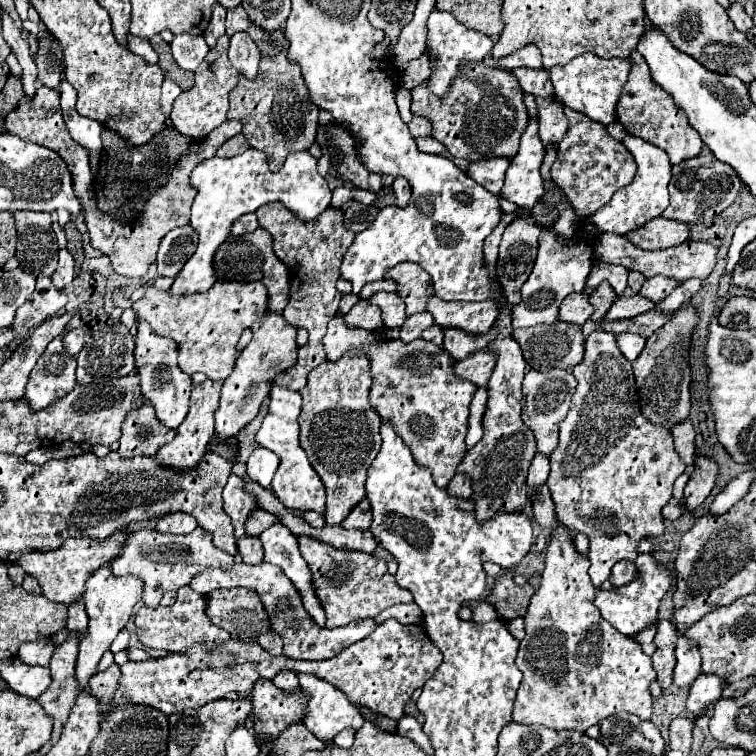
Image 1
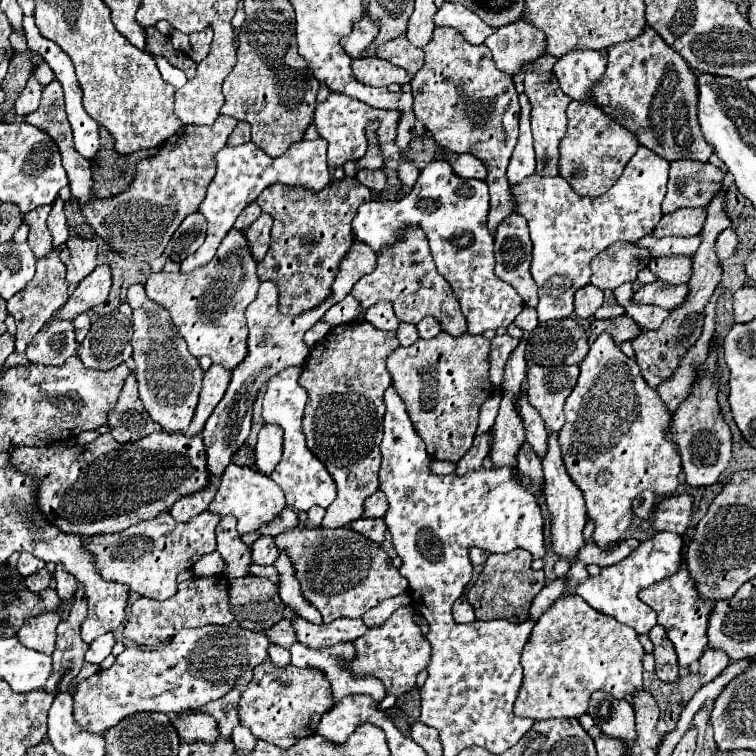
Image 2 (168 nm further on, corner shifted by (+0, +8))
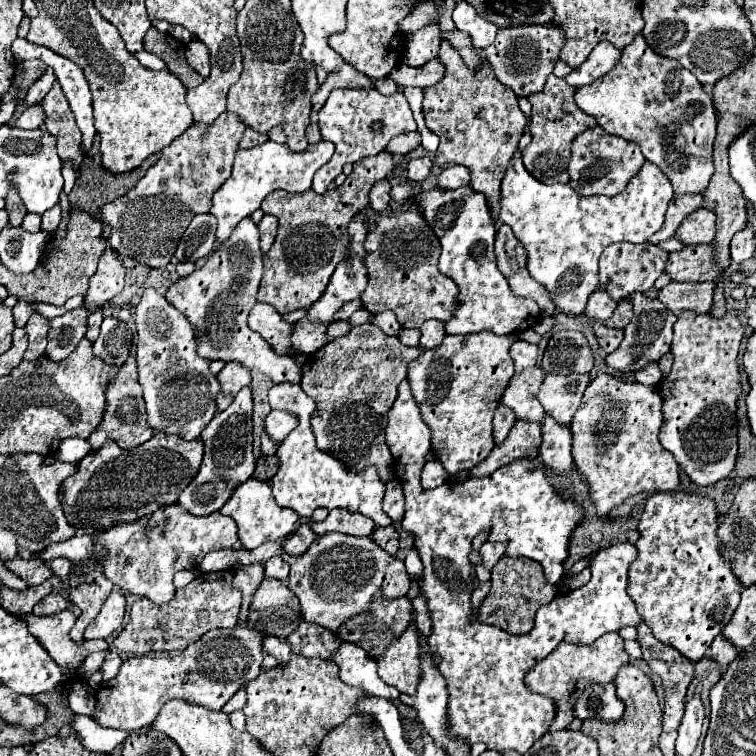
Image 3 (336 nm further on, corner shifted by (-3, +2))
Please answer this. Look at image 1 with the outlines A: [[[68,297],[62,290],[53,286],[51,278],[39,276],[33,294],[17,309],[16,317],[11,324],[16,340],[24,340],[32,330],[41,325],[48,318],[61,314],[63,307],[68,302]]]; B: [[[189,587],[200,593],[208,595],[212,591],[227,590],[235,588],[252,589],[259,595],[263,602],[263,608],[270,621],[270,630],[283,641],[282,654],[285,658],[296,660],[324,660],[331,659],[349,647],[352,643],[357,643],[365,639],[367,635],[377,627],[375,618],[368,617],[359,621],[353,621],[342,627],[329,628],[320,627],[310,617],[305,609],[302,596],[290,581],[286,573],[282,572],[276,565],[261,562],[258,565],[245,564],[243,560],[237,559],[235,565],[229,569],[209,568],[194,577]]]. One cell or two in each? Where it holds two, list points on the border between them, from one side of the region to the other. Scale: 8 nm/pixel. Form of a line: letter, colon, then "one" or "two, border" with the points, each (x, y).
A: one
B: one

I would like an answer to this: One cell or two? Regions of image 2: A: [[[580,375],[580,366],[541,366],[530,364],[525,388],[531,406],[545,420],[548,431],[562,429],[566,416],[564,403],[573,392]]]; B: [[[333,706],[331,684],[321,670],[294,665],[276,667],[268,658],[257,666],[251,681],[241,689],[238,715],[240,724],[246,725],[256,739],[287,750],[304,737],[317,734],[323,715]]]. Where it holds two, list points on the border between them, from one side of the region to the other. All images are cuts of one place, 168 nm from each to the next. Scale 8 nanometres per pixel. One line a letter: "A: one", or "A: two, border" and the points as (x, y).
A: one
B: one

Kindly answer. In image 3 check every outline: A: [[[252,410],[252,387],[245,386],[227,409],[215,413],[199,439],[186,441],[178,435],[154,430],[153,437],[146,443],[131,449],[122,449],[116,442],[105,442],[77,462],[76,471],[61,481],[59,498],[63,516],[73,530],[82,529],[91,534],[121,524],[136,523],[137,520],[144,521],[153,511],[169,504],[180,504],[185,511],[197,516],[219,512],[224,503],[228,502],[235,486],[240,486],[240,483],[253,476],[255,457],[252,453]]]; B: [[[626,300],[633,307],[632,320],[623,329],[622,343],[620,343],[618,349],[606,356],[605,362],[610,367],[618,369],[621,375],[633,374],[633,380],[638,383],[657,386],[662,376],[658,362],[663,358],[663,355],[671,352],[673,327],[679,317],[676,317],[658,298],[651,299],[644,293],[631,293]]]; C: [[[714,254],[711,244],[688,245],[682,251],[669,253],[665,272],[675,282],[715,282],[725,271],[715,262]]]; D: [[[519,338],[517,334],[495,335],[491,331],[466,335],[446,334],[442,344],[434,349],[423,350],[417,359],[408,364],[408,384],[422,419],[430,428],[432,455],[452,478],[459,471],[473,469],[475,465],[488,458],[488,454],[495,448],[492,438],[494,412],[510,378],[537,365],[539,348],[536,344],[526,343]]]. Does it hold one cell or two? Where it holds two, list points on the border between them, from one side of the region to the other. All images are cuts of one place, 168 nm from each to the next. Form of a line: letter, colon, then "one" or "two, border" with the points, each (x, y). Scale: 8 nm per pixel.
A: two, border (199, 439), (203, 445), (201, 463), (195, 476), (178, 495), (177, 503)
B: two, border (657, 362), (649, 361), (631, 373)
C: one
D: two, border (518, 340), (514, 341), (508, 348), (508, 354), (513, 363), (513, 371), (515, 373)

